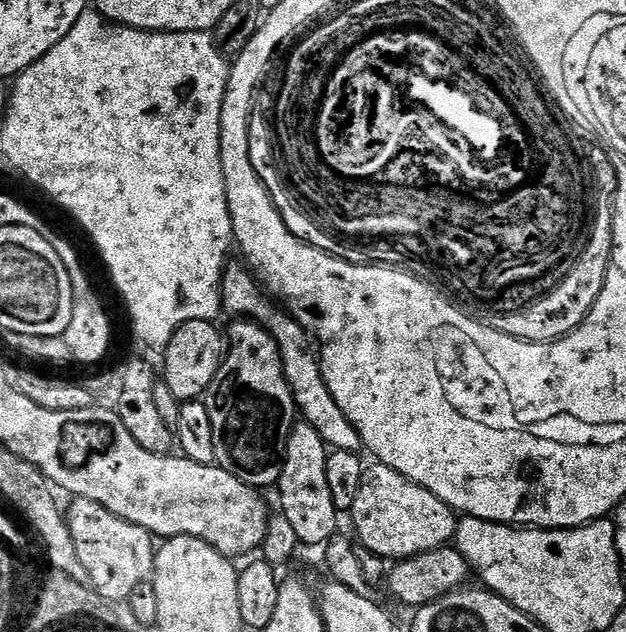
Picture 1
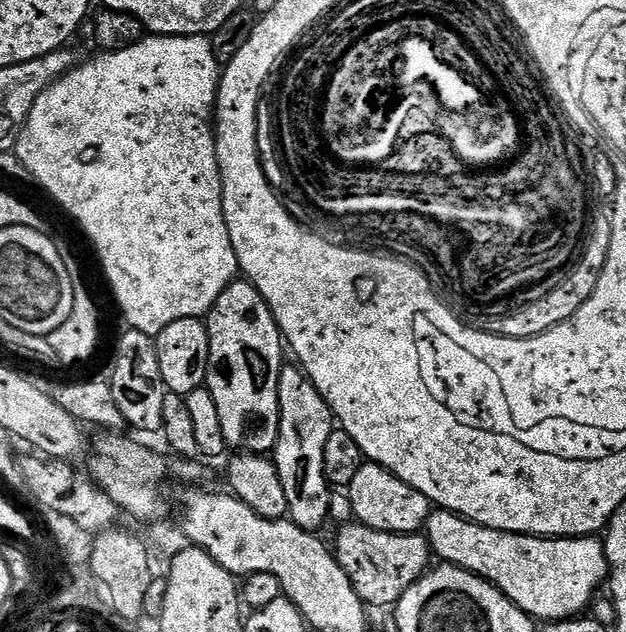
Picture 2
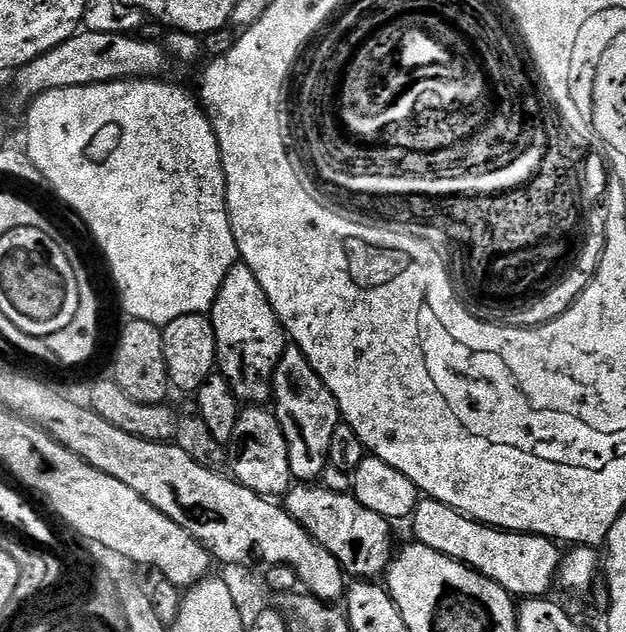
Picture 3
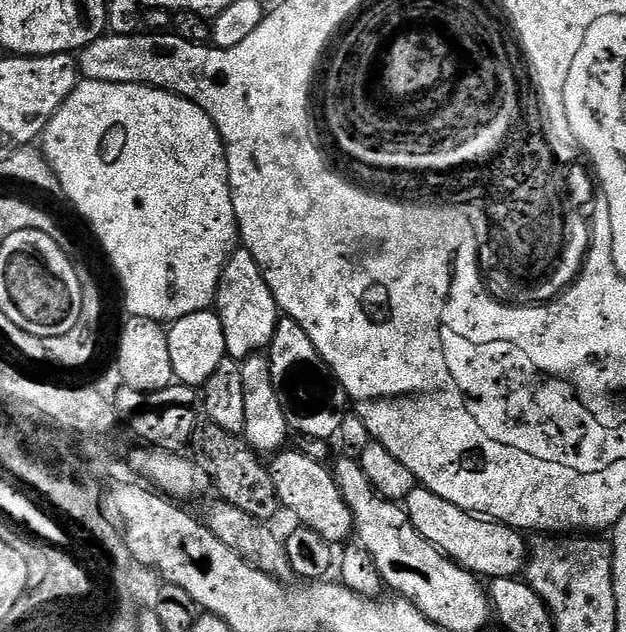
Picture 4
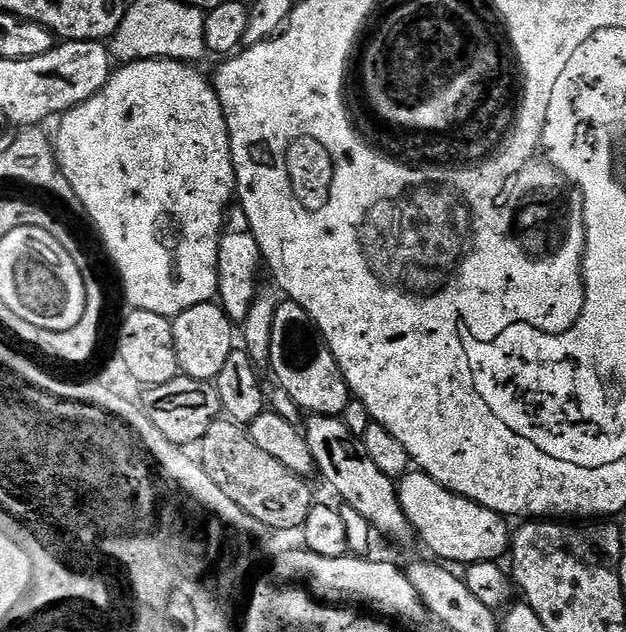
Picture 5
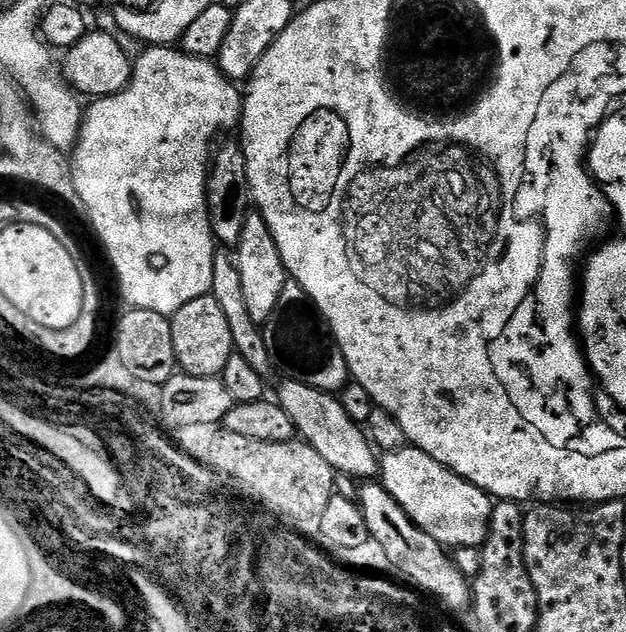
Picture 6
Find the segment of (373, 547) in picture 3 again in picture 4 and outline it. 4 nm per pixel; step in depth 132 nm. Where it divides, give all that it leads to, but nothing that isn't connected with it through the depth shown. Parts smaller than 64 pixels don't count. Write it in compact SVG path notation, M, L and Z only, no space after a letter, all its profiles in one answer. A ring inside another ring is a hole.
M281 450L271 457L268 464L268 473L272 476L274 482L274 490L278 494L283 511L286 513L293 512L297 516L299 523L303 527L310 528L322 534L322 538L326 538L329 544L339 545L339 540L344 540L348 535L353 535L354 525L352 523L352 511L350 506L346 506L346 502L342 498L342 494L336 485L336 477L321 461L310 458L304 452L299 450Z

